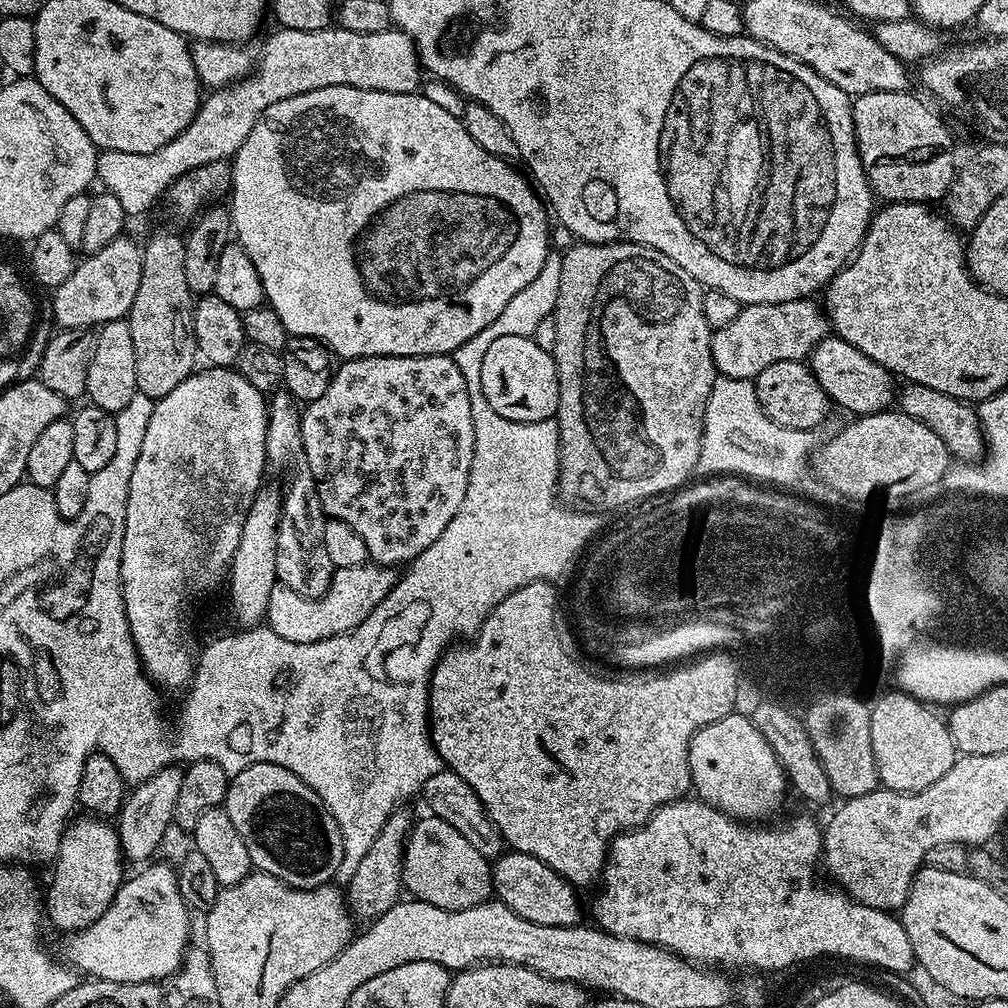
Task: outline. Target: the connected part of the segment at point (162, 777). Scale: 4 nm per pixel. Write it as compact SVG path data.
M166 766L162 770L158 770L157 772L155 772L155 774L152 775L150 778L146 778L146 782L142 782L141 784L135 785L135 787L133 787L131 791L129 791L127 795L125 795L124 804L123 806L120 807L120 811L114 820L114 827L118 835L120 835L120 851L123 852L125 861L132 862L132 860L144 860L144 859L145 859L144 861L147 861L149 858L152 858L152 857L147 858L147 856L152 856L155 854L156 851L159 850L160 843L162 843L164 840L164 831L167 830L168 824L170 828L170 825L173 823L172 815L174 814L174 802L178 802L178 790L182 786L183 777L184 777L183 767Z

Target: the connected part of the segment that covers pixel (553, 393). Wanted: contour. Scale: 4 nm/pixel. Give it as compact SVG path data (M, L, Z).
M531 336L498 338L482 358L482 394L502 418L538 422L555 417L560 401L560 376L551 352L542 350Z

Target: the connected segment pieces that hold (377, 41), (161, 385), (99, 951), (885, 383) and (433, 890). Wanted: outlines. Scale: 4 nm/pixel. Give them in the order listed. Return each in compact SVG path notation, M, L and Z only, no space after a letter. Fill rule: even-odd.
M329 26L322 30L290 30L289 28L277 27L276 33L269 38L264 44L264 57L257 59L254 64L254 71L233 82L224 88L217 88L209 91L207 95L200 101L200 109L196 112L196 116L190 122L190 126L186 126L186 130L178 138L174 138L166 146L162 146L158 150L154 150L150 154L126 154L122 150L103 150L96 158L96 180L102 185L103 191L114 194L114 198L118 198L118 202L122 202L122 210L125 217L132 218L132 216L140 216L143 212L148 212L152 208L152 203L156 199L163 197L169 185L179 176L184 176L188 172L193 172L196 168L216 162L218 160L227 161L229 158L235 156L236 151L242 146L242 142L246 138L246 134L250 134L250 130L254 126L254 122L258 122L258 118L262 114L262 110L266 110L266 106L274 106L274 102L282 102L282 98L294 98L294 94L306 94L310 90L322 90L322 86L354 86L362 90L378 90L379 92L416 92L422 84L422 65L420 63L420 56L416 53L416 47L410 37L405 32L399 30L389 30L387 32L379 32L378 34L354 34L354 30L346 30L339 26Z
M156 232L142 248L142 282L138 282L138 294L126 317L130 326L130 338L134 338L134 370L136 371L136 391L146 394L151 400L160 400L174 386L178 386L192 375L197 367L198 353L192 329L194 294L186 286L186 250L184 236L176 232Z
M152 864L144 868L136 877L125 879L112 904L89 928L81 928L79 932L71 933L64 944L63 959L77 973L97 980L110 982L164 982L180 966L184 959L188 941L188 916L190 909L184 903L182 894L178 890L175 867L168 864Z
M829 334L818 346L814 346L810 357L810 367L818 386L828 395L829 401L848 412L853 412L853 417L869 416L875 412L891 409L894 404L894 377L887 368L878 362L866 358L862 350L850 346L835 334Z
M431 814L425 817L425 820L417 819L413 823L408 843L404 846L403 887L407 895L451 912L483 904L493 895L492 864L478 854L478 850L450 826L450 822L442 822Z

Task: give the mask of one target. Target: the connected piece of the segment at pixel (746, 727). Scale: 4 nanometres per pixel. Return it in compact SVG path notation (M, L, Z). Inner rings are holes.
M727 716L694 734L690 742L690 774L699 799L741 822L779 817L776 815L783 810L784 799L790 794L783 766L758 726L747 716Z

